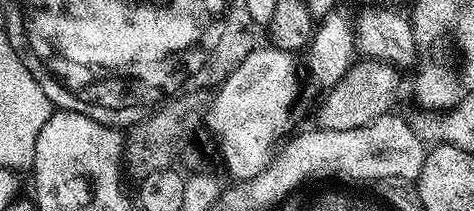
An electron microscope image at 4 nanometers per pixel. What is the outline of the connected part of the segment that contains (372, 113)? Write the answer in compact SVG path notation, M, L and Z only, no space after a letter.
M360 60L322 96L325 98L317 109L316 124L331 131L351 131L355 127L367 127L375 119L386 116L392 110L389 108L397 93L397 76L398 70L385 61Z

